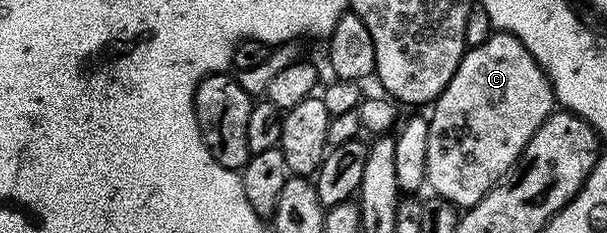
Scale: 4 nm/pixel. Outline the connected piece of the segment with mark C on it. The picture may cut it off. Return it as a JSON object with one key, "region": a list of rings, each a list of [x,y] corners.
{"region":[[[493,31],[482,46],[465,51],[454,78],[450,78],[450,86],[431,105],[430,139],[426,142],[427,187],[457,209],[473,208],[515,169],[530,138],[556,107],[552,81],[534,54],[510,33]]]}

